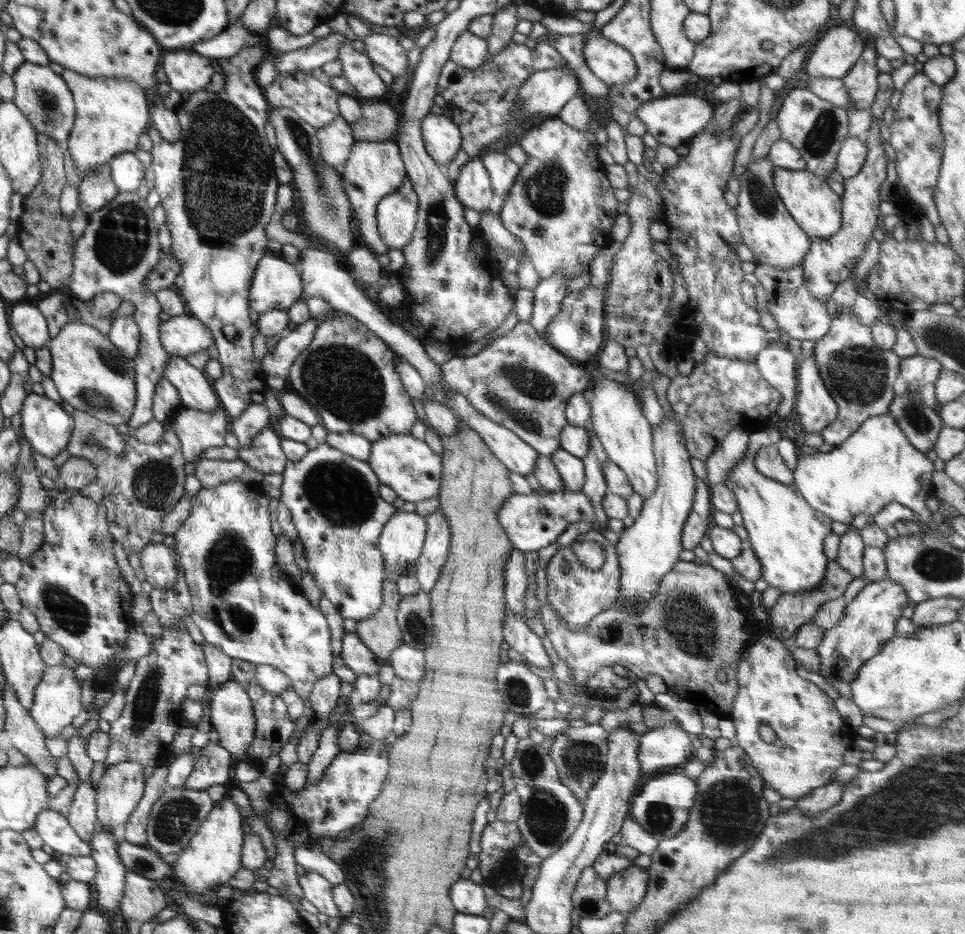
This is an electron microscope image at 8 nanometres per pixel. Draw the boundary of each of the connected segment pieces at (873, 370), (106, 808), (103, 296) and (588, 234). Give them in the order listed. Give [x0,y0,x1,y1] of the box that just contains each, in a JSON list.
[[812,310,902,444],[95,761,146,835],[35,290,123,337],[500,98,620,279]]

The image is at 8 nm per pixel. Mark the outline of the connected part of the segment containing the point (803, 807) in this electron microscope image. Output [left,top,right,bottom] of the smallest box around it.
[795,779,845,817]

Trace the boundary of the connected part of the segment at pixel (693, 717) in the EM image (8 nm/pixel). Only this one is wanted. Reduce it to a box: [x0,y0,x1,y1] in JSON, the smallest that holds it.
[655,693,703,736]

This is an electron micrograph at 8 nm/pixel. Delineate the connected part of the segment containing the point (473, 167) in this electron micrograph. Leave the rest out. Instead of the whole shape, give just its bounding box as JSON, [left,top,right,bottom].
[452,159,495,211]

